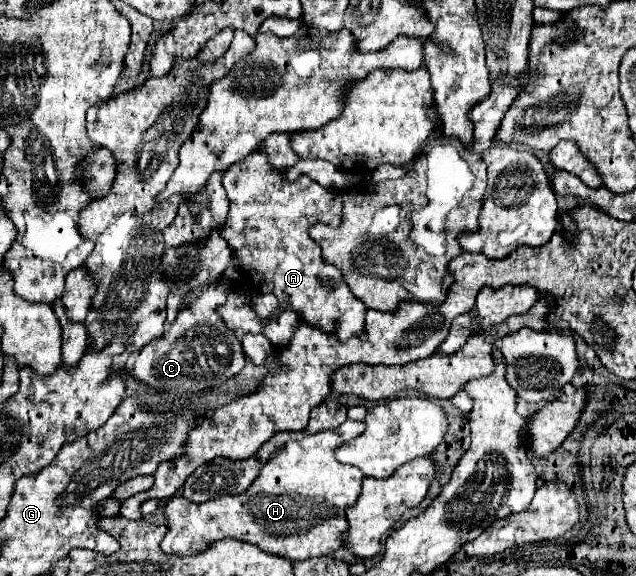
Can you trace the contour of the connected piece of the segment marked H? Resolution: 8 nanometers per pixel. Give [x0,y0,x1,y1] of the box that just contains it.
[162,420,364,560]

